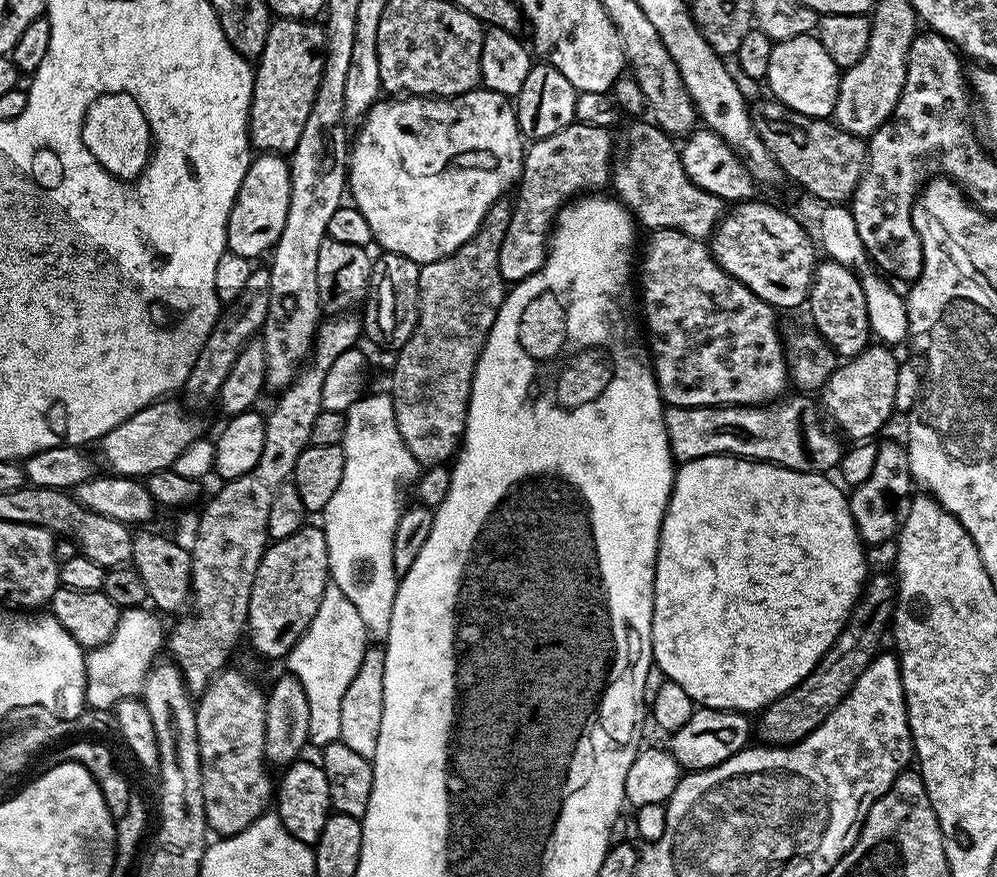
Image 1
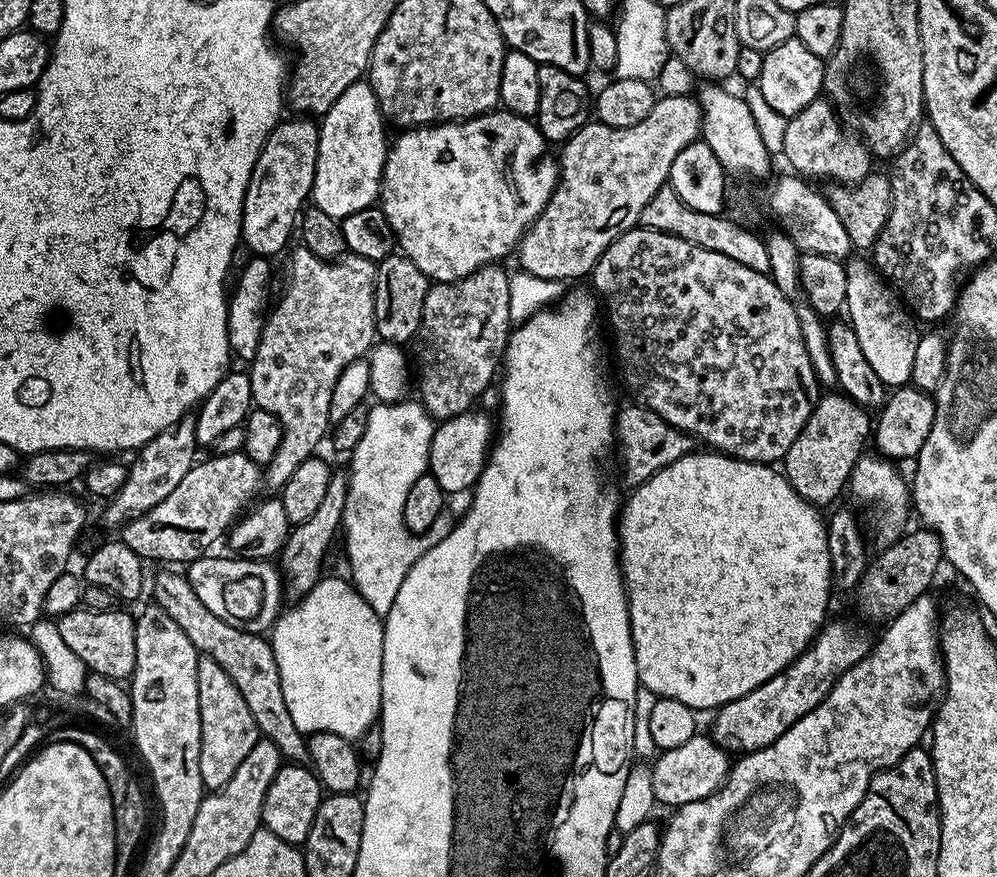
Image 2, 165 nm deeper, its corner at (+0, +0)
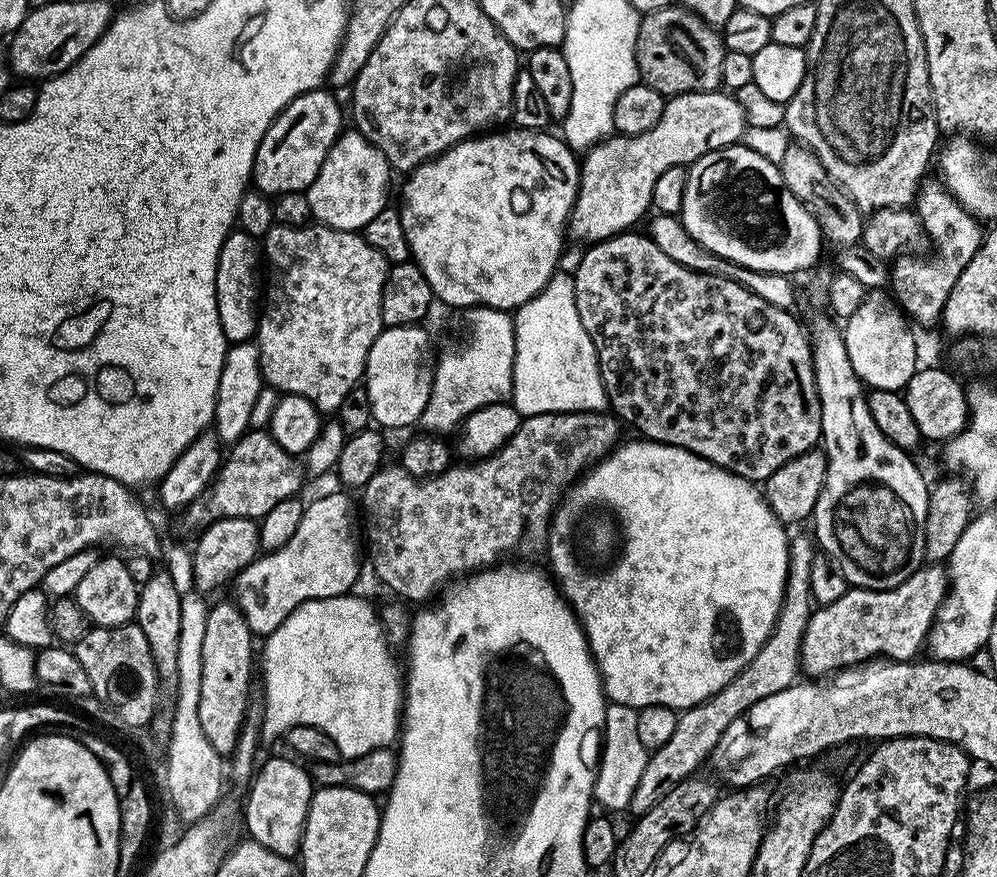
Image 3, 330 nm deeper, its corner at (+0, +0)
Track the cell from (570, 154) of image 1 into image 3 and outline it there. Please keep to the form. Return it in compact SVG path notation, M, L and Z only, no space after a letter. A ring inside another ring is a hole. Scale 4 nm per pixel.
M724 90L715 92L683 92L680 96L673 96L665 99L664 109L662 110L662 118L658 118L658 123L650 130L646 130L646 134L634 134L633 136L622 136L613 134L607 140L602 140L598 144L592 145L583 153L582 163L580 164L580 188L576 191L576 201L572 207L572 215L568 218L566 225L567 231L576 240L588 240L584 242L595 242L597 240L609 240L610 237L616 236L619 232L627 232L640 219L645 219L644 211L652 208L652 195L654 194L654 182L658 182L658 178L662 178L662 174L666 174L666 170L678 168L681 166L691 166L698 158L702 158L707 152L713 152L719 148L728 148L730 145L737 143L743 137L746 127L746 119L744 120L744 108L735 100L735 95L729 94Z

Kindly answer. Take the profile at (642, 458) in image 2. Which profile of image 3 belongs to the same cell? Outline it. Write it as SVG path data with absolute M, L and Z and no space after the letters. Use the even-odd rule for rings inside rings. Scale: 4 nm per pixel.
M607 411L598 412L547 412L546 414L534 414L533 416L525 416L521 419L517 432L509 438L500 449L491 456L473 459L470 464L453 463L445 472L437 476L429 476L426 480L419 480L409 474L407 470L399 466L380 467L374 474L374 478L370 478L370 482L366 482L366 486L359 493L358 504L364 507L364 524L362 520L362 532L368 535L368 548L366 544L366 556L372 559L372 568L376 571L376 576L389 588L392 592L397 592L405 601L408 600L424 600L427 596L435 597L453 578L459 577L461 574L472 574L477 570L483 570L499 565L505 559L507 552L512 552L520 544L523 536L528 536L528 540L532 544L536 544L545 539L548 534L548 525L550 517L556 510L557 504L560 503L565 492L568 491L570 485L581 474L589 471L593 466L599 465L601 461L621 443L620 428L622 424L615 415L609 414Z

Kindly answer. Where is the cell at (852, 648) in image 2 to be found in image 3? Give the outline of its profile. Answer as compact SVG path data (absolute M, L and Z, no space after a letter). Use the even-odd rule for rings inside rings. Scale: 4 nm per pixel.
M922 566L913 576L906 578L906 582L902 582L896 588L890 590L882 590L875 592L869 588L853 588L849 587L846 594L842 594L842 598L838 598L838 602L830 602L829 604L817 607L813 611L812 617L808 620L806 626L806 634L802 638L802 646L800 647L800 666L806 673L809 672L809 677L812 678L828 678L833 674L845 669L853 668L855 664L863 664L865 660L874 660L883 658L885 660L906 660L909 662L915 661L921 655L922 649L925 647L928 639L928 632L932 628L932 624L936 621L936 612L940 608L941 602L944 600L944 593L948 591L948 573L940 566Z

